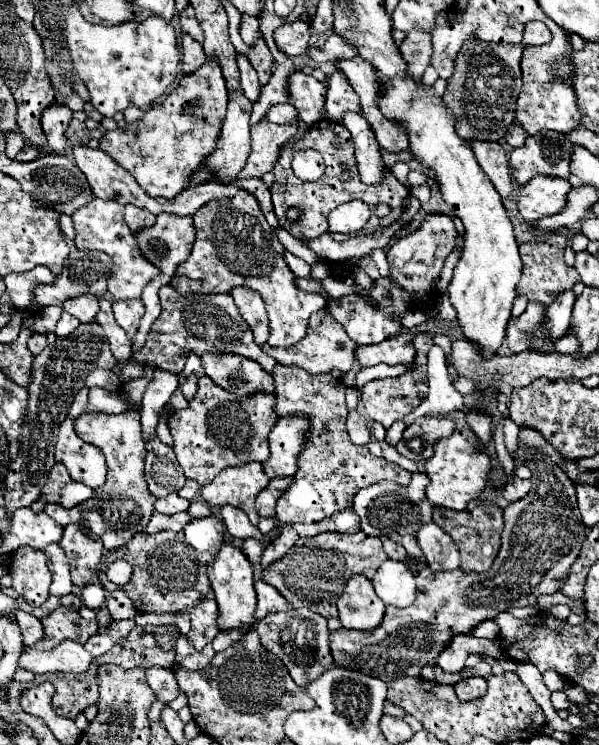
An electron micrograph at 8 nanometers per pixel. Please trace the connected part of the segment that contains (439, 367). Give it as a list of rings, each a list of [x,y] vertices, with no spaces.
[[[434,346],[428,354],[428,386],[430,386],[430,392],[426,400],[406,416],[408,426],[412,420],[426,416],[428,412],[434,412],[434,410],[436,410],[436,416],[452,416],[456,410],[464,408],[464,398],[454,388],[446,370],[446,356],[438,346]]]

